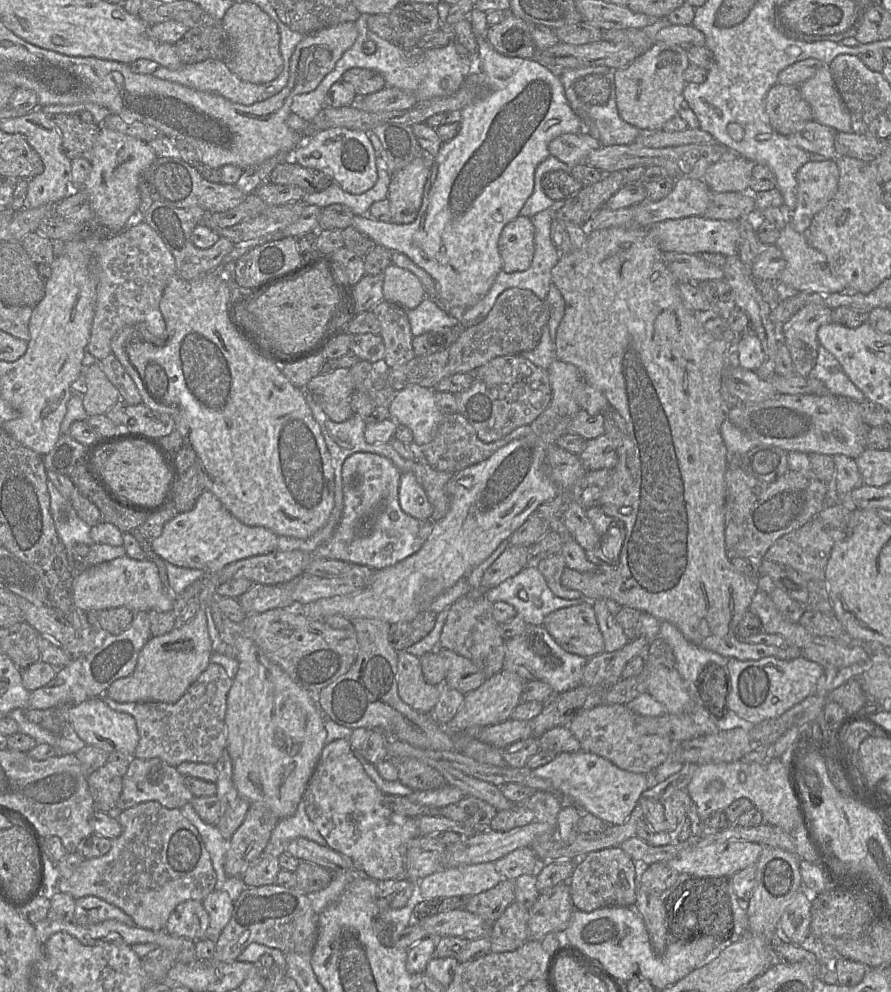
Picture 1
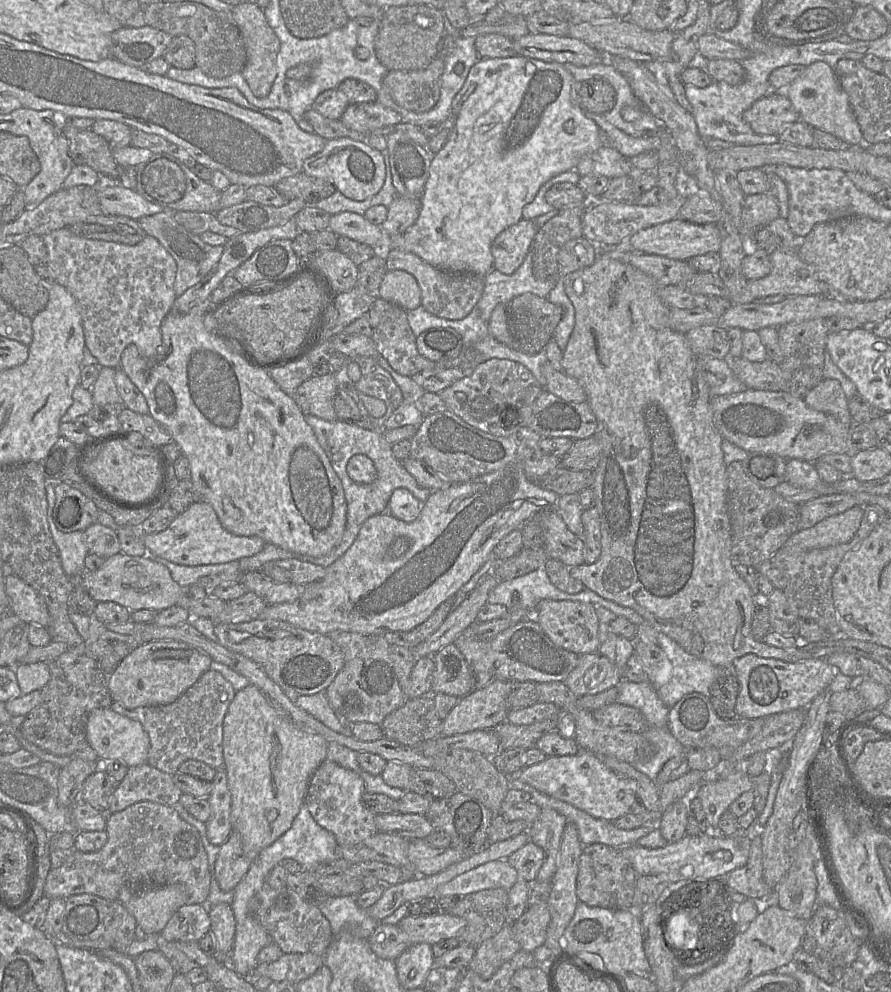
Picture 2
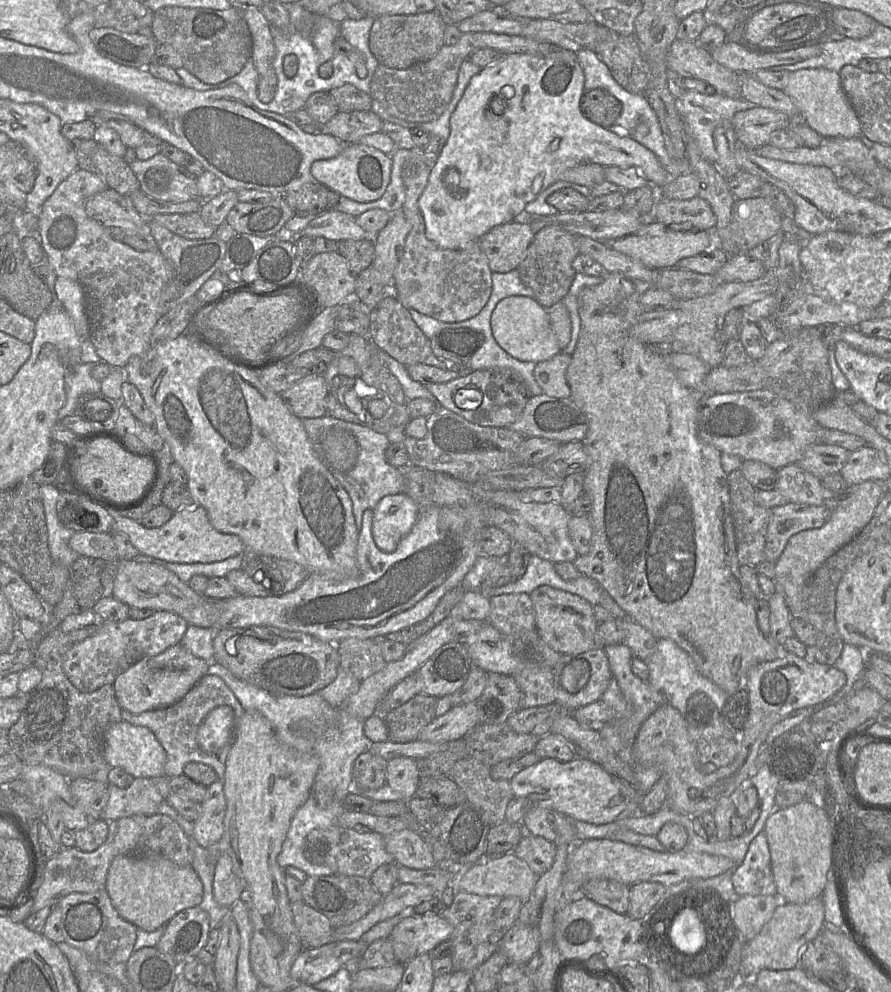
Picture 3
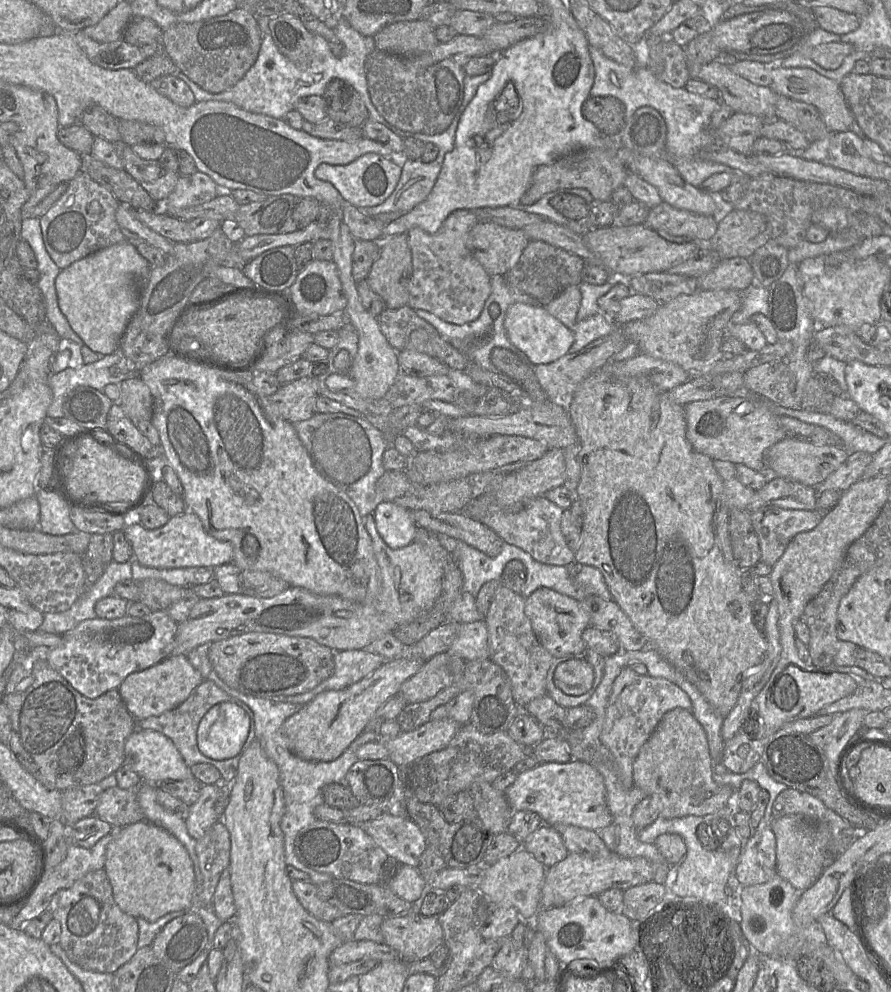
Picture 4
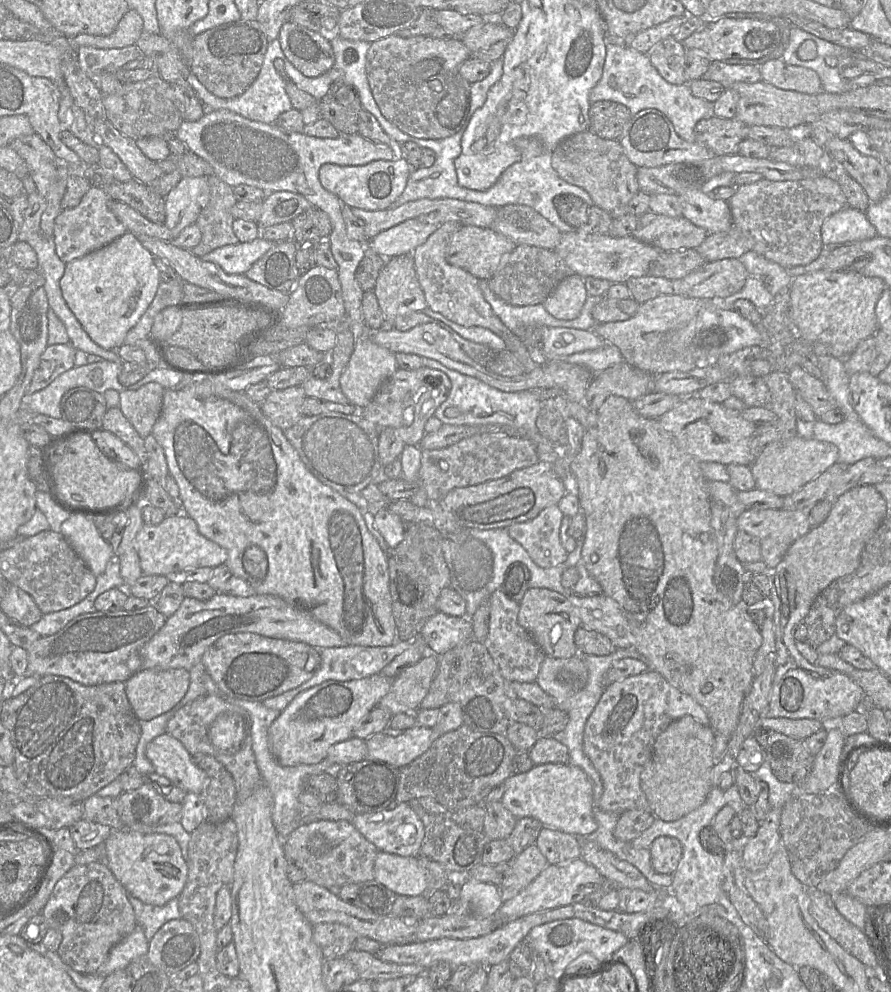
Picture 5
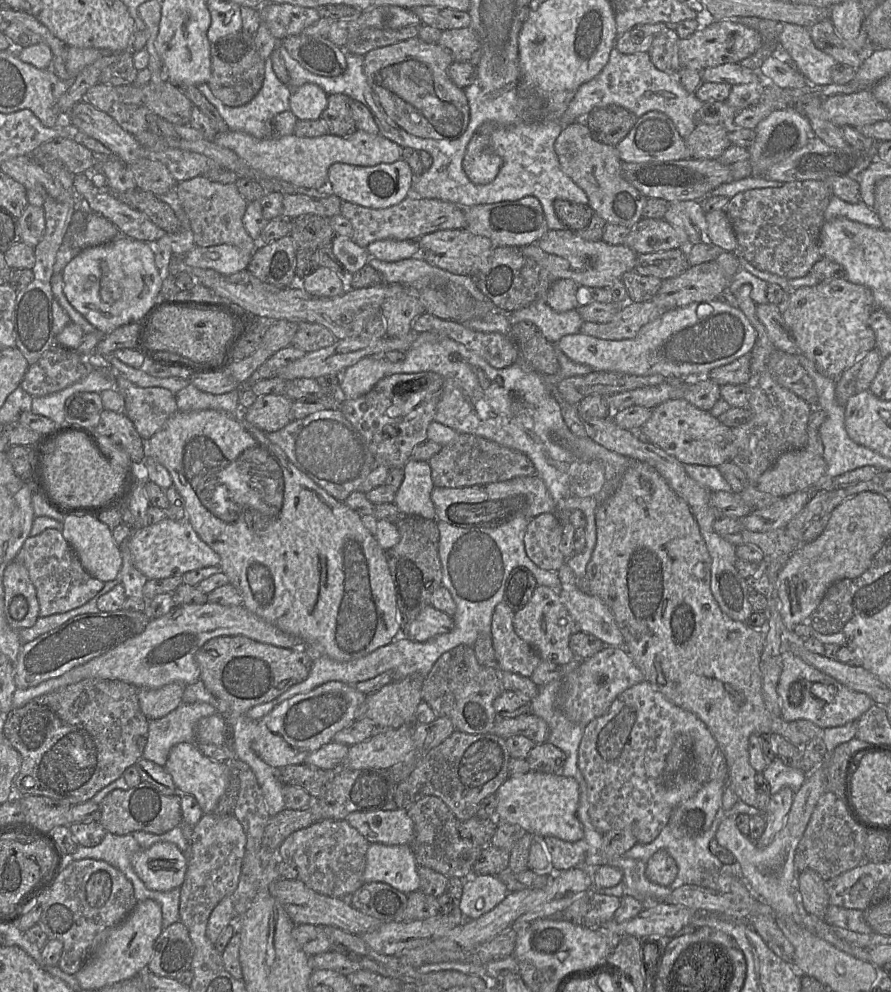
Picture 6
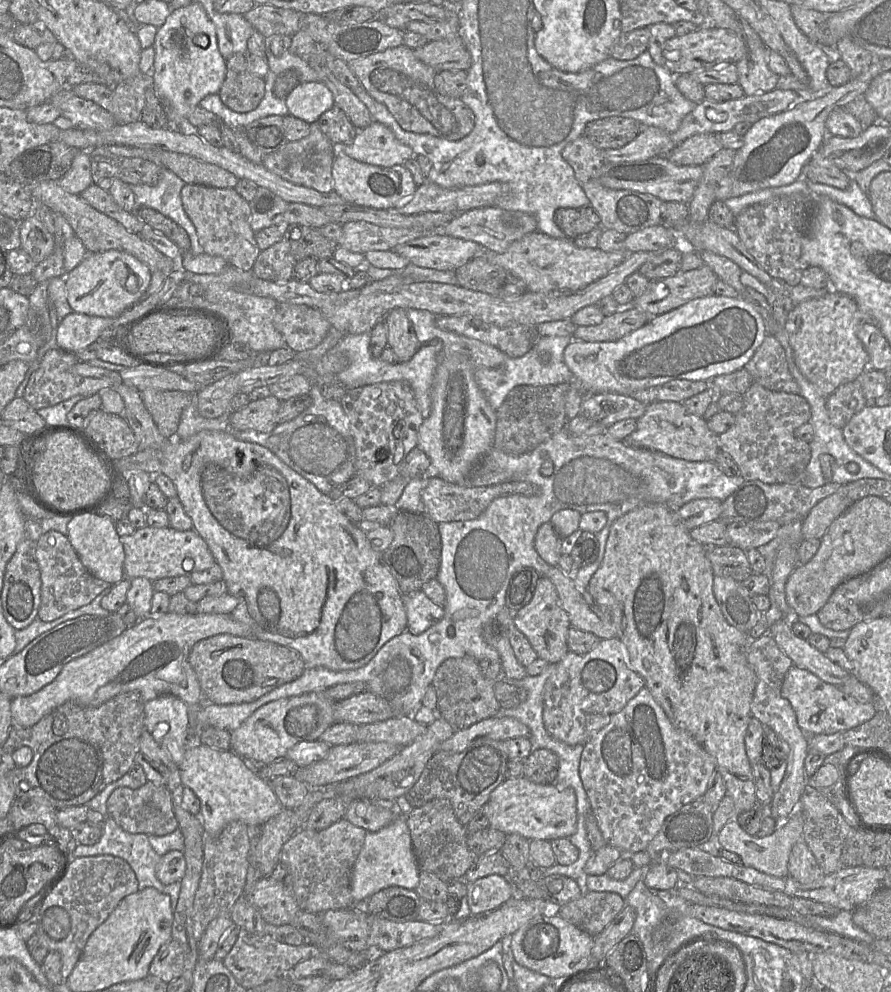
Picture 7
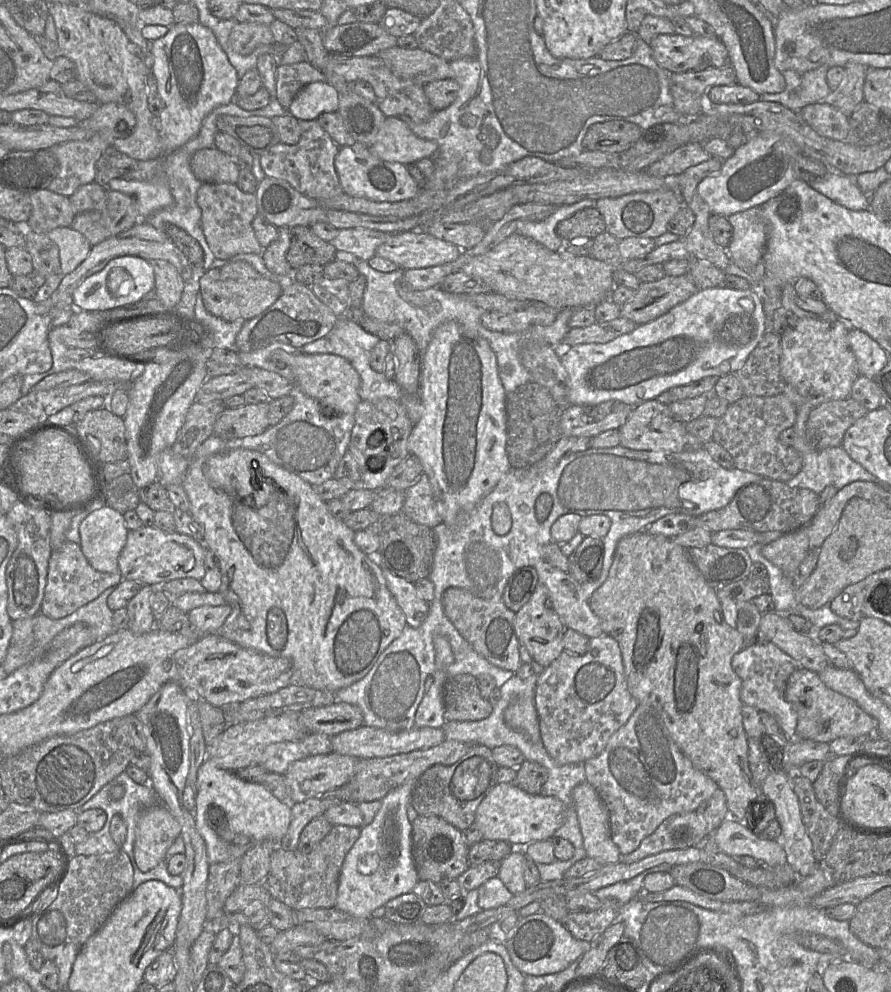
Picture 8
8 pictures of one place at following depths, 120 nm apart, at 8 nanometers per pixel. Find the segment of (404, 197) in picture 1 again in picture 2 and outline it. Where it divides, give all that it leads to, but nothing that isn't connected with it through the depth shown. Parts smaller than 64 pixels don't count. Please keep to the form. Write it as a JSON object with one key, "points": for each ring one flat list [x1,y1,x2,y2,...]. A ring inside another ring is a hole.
{"points":[[396,196,388,207,386,220,381,227,390,235,401,234,417,220,421,210,421,198]]}

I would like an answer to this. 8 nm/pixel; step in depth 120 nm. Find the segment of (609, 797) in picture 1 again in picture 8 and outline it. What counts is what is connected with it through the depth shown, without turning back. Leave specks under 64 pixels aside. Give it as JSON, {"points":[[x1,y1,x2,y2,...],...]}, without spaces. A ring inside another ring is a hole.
{"points":[[513,783,497,784,481,801,475,816,475,823,485,840,502,840,512,846,524,849,528,844,548,840,564,820,564,804,556,797,531,795]]}

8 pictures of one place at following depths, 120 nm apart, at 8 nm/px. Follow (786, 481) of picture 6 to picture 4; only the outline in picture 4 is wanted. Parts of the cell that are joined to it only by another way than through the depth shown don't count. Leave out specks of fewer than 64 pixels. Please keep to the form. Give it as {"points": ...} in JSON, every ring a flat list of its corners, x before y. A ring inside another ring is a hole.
{"points":[[785,437,771,446,765,455,767,473,806,486,816,487,846,461,849,452,843,447,817,445,808,441]]}

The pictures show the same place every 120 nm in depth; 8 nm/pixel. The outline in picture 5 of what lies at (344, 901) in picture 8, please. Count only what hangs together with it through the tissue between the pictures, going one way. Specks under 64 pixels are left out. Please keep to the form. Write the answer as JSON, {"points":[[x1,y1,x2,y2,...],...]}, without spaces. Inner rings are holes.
{"points":[[379,851,374,862,374,879,397,895,427,895,426,877,417,858]]}

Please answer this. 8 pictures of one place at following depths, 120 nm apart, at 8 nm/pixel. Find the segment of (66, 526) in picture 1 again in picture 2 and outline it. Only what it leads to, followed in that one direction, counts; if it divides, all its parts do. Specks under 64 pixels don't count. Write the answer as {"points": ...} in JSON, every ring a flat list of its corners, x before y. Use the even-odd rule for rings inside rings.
{"points":[[47,480,45,491,48,502,47,520,49,529,59,550,63,570,69,577,78,577,86,571,84,560,88,554,88,548,82,539,83,531,64,533,57,528,53,519,53,509,56,502,55,487]]}

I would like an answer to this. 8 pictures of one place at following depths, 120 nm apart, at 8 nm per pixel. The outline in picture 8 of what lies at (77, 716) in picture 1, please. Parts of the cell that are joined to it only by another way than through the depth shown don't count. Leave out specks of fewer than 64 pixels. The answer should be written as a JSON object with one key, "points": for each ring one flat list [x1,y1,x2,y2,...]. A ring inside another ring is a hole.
{"points":[[206,758,198,770,195,799,196,828,205,842,209,864,241,859,250,848,264,840,279,843,291,822,291,804,289,802,278,800,260,783,244,781,233,772,219,767,209,758]]}

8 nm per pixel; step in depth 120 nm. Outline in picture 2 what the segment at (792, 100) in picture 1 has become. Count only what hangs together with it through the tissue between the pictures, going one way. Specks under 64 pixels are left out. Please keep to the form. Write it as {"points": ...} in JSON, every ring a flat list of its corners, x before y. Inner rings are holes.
{"points":[[771,91,743,113,743,119,757,134,777,136,788,124,800,120,783,91]]}

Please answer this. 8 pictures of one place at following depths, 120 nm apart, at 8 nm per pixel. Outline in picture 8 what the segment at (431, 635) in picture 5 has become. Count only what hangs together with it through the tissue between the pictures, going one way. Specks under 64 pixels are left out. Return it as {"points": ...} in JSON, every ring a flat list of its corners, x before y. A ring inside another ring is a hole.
{"points":[[381,566,381,571,388,590,405,615,406,625,419,627,428,616,429,603,419,597,413,583,394,575,385,566]]}

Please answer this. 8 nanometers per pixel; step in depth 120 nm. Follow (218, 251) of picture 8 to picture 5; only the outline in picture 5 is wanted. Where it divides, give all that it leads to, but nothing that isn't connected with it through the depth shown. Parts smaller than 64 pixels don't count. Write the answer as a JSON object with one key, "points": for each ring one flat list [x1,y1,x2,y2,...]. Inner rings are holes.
{"points":[[212,174,207,177,211,195,207,206,202,210,195,224,199,227,202,239,190,251,202,257,225,245,235,245,240,241,233,232,234,217,231,209,237,202,233,187]]}

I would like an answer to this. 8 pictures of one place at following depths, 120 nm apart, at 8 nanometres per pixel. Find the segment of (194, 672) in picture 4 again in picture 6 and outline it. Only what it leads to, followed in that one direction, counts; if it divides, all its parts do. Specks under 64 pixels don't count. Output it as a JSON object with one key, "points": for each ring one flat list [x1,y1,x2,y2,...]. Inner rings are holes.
{"points":[[173,682,160,688,138,688,138,701,143,714,148,720,165,717,182,703,185,685]]}

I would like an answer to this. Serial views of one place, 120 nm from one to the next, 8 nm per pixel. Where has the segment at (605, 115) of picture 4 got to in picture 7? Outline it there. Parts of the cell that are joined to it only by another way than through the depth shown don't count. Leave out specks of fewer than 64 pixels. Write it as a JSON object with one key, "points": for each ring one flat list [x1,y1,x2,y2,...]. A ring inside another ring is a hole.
{"points":[[611,116,589,122,582,136,600,150,617,149,634,140,642,127,633,118]]}

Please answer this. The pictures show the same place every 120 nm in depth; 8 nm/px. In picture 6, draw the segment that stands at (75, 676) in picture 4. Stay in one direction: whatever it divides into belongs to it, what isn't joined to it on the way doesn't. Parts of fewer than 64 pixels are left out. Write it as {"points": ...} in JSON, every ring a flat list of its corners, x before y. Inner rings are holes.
{"points":[[99,611,77,615,63,625,22,644,17,662,14,664,15,684,17,688,25,689,37,686,45,680,60,677,72,668,85,664,141,634,150,621,147,611]]}

